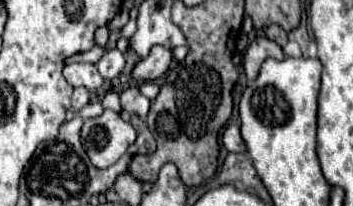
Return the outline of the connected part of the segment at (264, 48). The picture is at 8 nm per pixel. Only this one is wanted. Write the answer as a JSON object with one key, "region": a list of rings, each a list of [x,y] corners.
{"region":[[[259,37],[247,47],[245,57],[243,57],[243,69],[245,69],[245,75],[247,75],[249,81],[255,81],[255,77],[259,75],[261,63],[267,57],[273,57],[273,59],[281,61],[285,57],[285,53],[275,41],[269,41],[267,37]]]}

